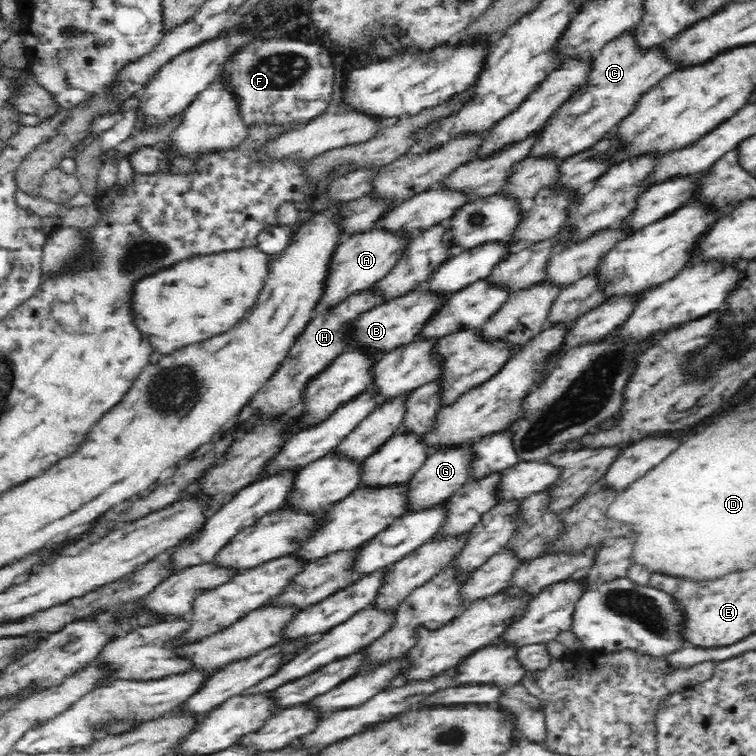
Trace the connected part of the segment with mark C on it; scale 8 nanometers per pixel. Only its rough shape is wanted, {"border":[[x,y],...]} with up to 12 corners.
{"border":[[631,31],[534,133],[527,156],[590,149],[676,69]]}

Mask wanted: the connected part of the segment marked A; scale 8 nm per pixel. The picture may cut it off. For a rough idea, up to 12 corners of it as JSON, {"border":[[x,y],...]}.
{"border":[[374,228],[340,240],[315,308],[386,276],[410,236]]}

